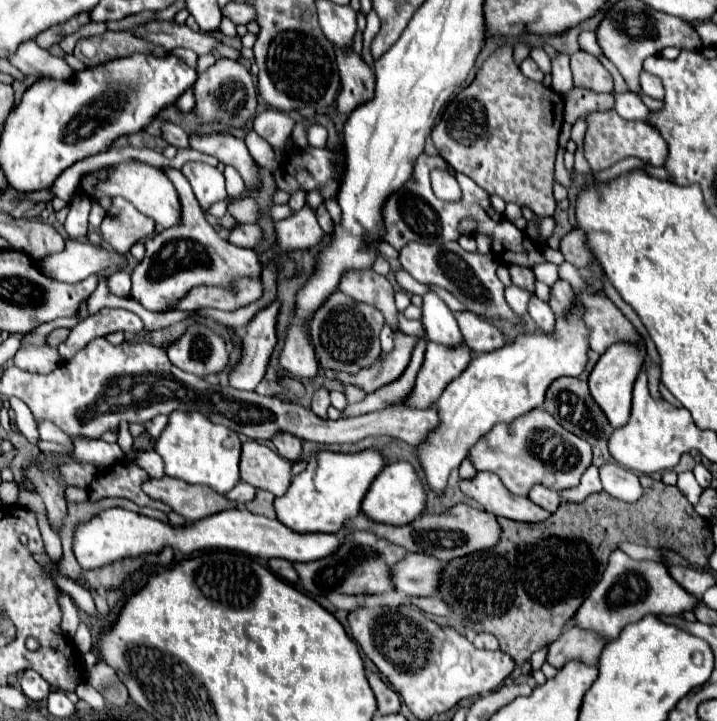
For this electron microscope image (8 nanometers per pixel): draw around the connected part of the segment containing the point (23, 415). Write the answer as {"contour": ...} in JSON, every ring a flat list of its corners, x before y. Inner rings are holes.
{"contour":[[10,398,10,408,12,408,14,414,16,414,16,424,18,424,22,436,24,436,34,448,38,448,38,442,40,442,40,438,38,438,38,428,36,428,36,422,34,422,34,418,32,418,28,406,26,406,22,400,18,400,18,398]]}

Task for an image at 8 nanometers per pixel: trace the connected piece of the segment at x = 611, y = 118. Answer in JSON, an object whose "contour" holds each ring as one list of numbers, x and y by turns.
{"contour":[[614,110,590,114,586,118,588,130,584,138,584,158,588,160,590,168,594,172,600,172,604,168,610,168,612,164,624,160,624,158,640,158,644,164,650,166,664,166,666,162,666,142,662,142,662,136,656,130,650,130,644,120,624,120]]}

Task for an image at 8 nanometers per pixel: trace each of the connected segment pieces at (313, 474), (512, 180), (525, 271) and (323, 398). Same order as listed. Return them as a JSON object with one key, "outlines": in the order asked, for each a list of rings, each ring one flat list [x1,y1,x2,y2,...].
{"outlines":[[[376,448,352,454,322,450,312,456,316,458,310,458,308,468,292,480,286,496,276,498,278,520,296,532,338,532,346,518,354,518,360,512,360,504,374,478,386,466,386,458]],[[504,44,484,60,472,84,448,102,442,112,442,120,432,130,432,140,440,156,452,164,456,172,472,178,488,194,502,196,506,202,514,202,518,206,528,206,540,218,552,216,556,208,552,194,552,174,558,150,558,134,562,128,562,108,562,96,542,82,526,78,514,64,512,44]],[[512,266,508,268,510,270,510,280,514,286,518,288,524,288,524,290,534,290,534,274,530,268,524,268,524,266]],[[318,388,314,392,314,398,312,398,312,412,320,418,326,418,328,406,330,406,330,390,328,388]]]}

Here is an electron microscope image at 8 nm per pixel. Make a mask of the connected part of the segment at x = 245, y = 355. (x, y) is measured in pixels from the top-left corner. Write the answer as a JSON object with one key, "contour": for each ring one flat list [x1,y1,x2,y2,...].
{"contour":[[276,298,246,324,246,336,240,340,242,354,228,372,228,384,232,388,254,392,258,382,264,378,270,356,278,342,276,338,278,314,280,300]]}

